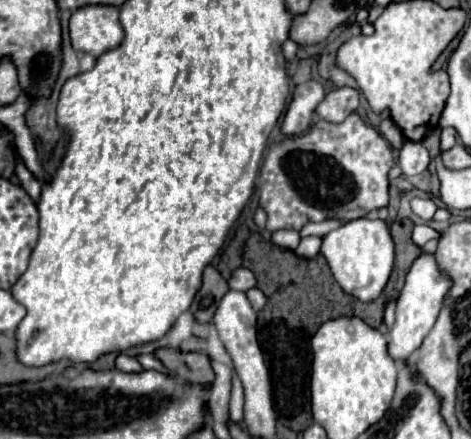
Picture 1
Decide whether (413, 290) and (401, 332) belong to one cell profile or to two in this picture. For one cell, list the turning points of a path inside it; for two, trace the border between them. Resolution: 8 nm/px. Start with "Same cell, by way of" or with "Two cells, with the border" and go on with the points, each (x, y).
Same cell, by way of (408, 327)

